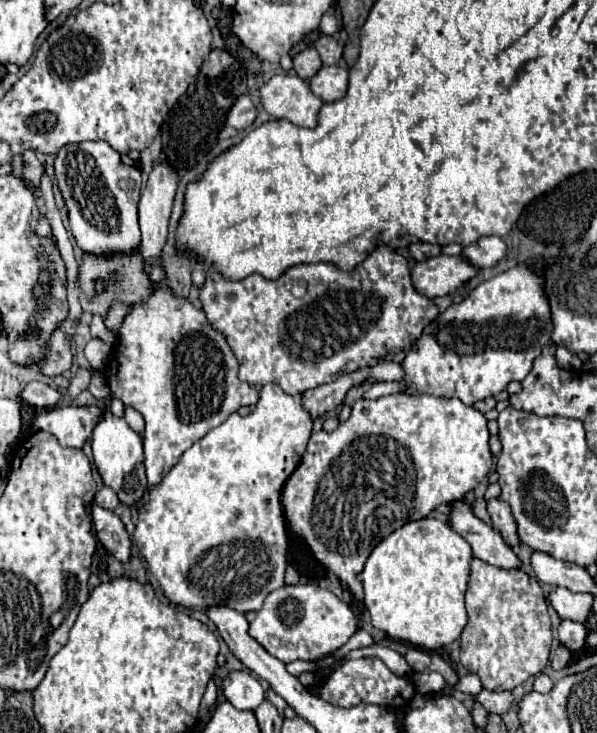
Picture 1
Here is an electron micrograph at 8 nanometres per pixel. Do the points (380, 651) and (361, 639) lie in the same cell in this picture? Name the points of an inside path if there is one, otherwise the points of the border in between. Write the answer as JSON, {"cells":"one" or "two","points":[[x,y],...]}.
{"cells":"two","points":[[344,660],[344,657],[349,652],[368,648],[371,644],[375,643]]}

